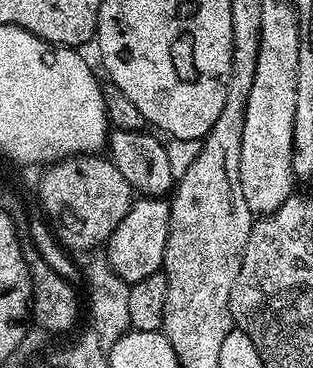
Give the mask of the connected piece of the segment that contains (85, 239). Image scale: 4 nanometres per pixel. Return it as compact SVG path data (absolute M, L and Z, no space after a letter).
M76 155L63 161L56 161L42 170L43 178L39 181L39 201L47 221L53 226L58 241L68 250L91 249L94 245L102 246L111 237L111 232L129 215L133 190L125 183L125 175L103 155Z

